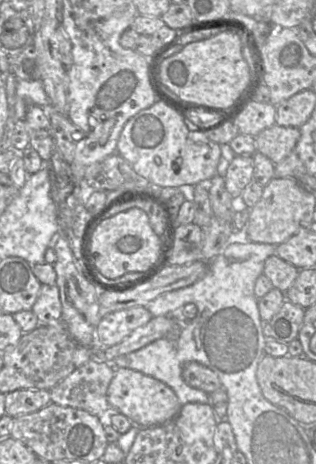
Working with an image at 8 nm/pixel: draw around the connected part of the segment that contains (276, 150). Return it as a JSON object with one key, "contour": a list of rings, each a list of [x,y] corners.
{"contour":[[[274,124],[255,136],[256,151],[277,164],[290,154],[299,139],[299,128]]]}

